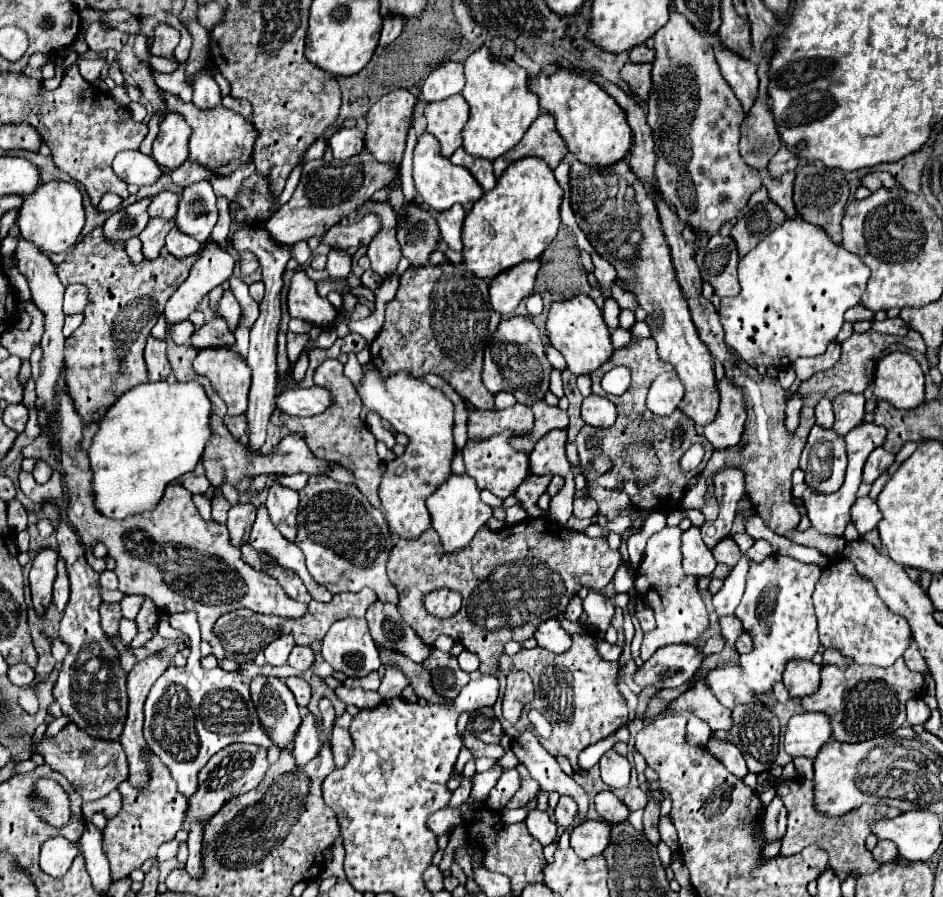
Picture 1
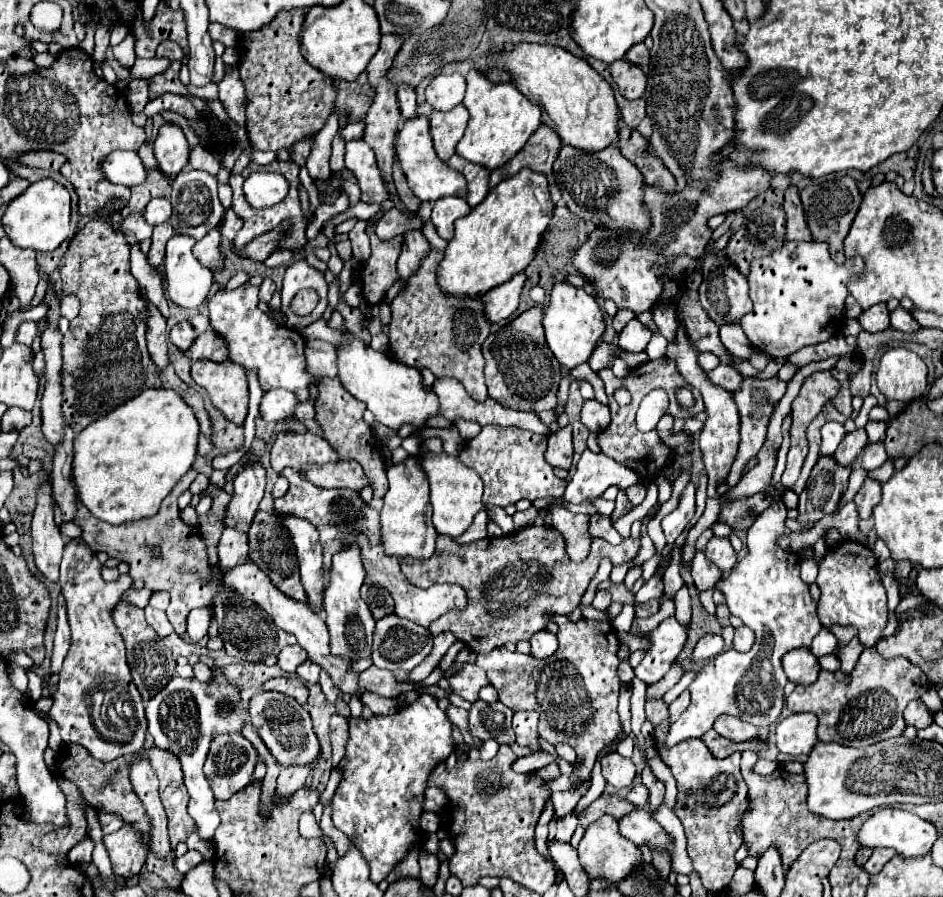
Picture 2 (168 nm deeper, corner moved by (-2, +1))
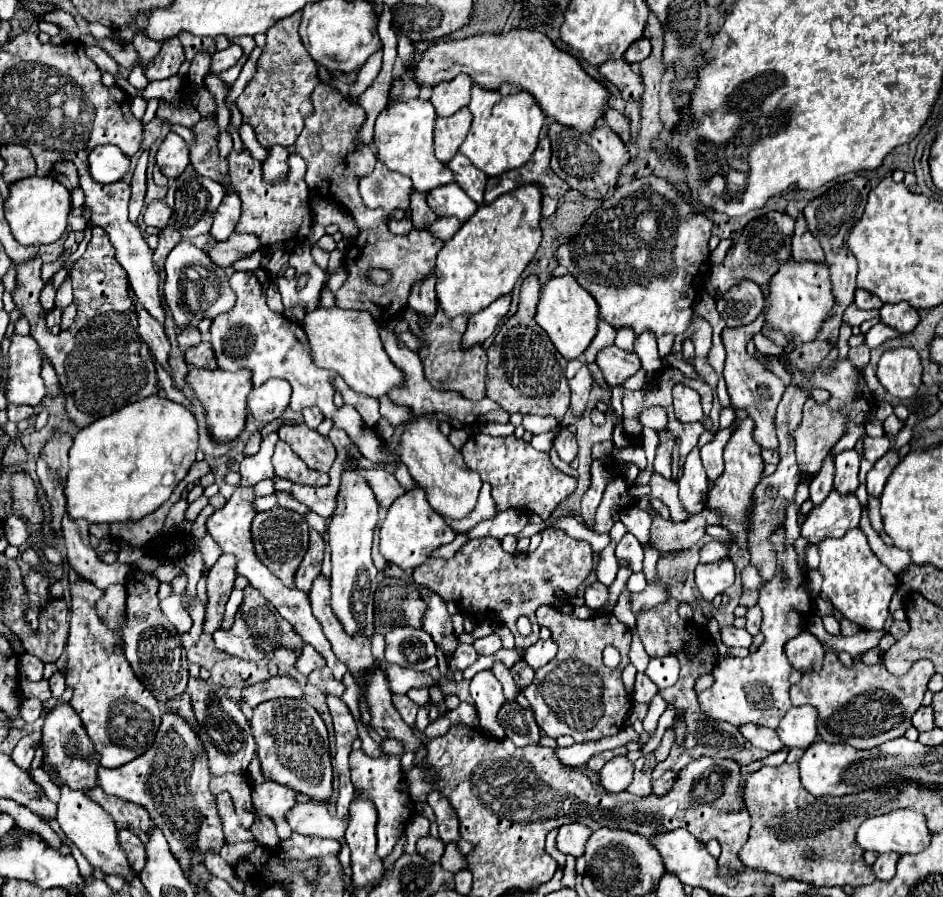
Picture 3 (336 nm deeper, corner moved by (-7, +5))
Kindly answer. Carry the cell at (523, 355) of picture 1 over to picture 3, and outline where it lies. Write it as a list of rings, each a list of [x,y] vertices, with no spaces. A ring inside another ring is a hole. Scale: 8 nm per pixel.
[[[528,277],[522,283],[518,311],[500,327],[488,349],[486,397],[496,401],[508,413],[522,415],[554,415],[562,421],[570,405],[570,389],[566,383],[566,359],[560,357],[544,329],[536,323],[536,307],[540,301],[540,283]]]

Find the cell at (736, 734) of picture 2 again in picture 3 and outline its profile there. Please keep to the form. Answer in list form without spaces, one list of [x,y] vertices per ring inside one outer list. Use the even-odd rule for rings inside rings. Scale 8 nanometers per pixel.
[[[742,725],[738,727],[738,731],[754,745],[754,747],[760,747],[760,749],[766,749],[766,751],[780,751],[784,747],[784,743],[780,741],[778,733],[768,729],[768,727],[760,727],[760,725]]]

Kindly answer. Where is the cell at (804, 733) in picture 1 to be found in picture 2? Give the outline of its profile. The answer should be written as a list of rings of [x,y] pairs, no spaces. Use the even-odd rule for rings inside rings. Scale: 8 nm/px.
[[[791,713],[777,725],[777,749],[787,755],[809,755],[817,743],[815,713]]]

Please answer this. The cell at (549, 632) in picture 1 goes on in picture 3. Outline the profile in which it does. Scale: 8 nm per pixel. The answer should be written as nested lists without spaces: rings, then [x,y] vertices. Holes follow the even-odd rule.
[[[538,639],[534,645],[530,645],[530,647],[524,651],[524,661],[526,661],[532,669],[538,669],[538,667],[546,665],[550,659],[554,659],[556,653],[558,653],[556,641],[552,641],[552,639]]]

